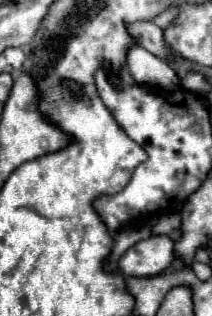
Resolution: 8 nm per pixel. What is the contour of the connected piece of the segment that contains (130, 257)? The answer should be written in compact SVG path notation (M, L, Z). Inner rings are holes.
M152 236L136 242L118 262L124 276L156 276L174 262L174 240L168 236Z

